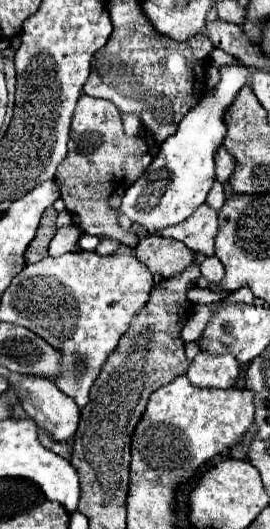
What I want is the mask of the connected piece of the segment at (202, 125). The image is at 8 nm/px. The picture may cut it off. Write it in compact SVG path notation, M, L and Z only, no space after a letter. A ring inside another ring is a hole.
M213 49L211 59L215 65L219 65L219 83L209 89L181 119L177 133L161 145L159 155L151 161L147 171L123 195L121 213L125 213L131 221L141 223L149 231L185 221L201 203L205 203L215 181L215 153L223 145L223 137L227 133L225 113L233 105L241 87L247 83L251 69L239 61L233 63L235 57L219 49Z

